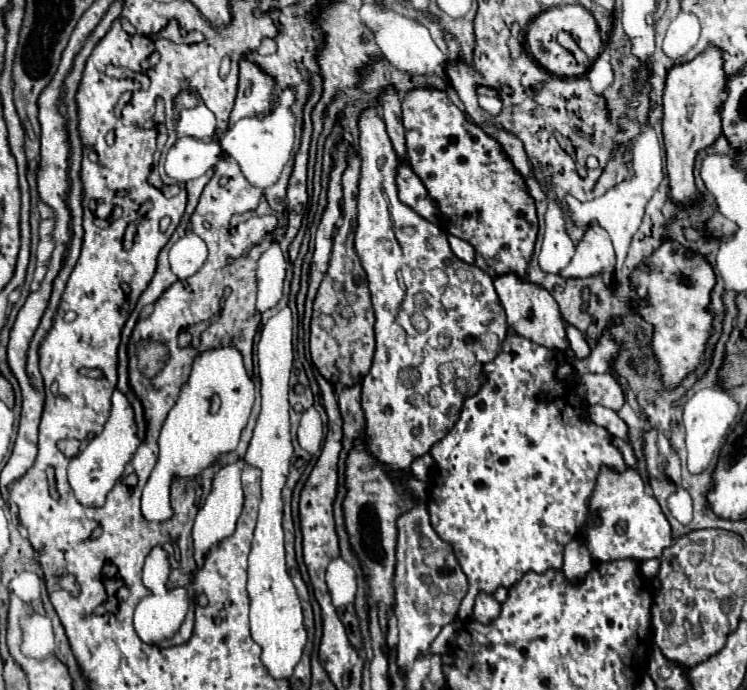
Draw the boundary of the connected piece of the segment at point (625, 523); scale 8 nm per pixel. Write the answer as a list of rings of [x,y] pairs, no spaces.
[[[602,466],[594,494],[588,498],[588,510],[598,514],[600,518],[600,526],[586,524],[586,528],[582,530],[582,540],[594,560],[610,562],[632,558],[644,562],[650,558],[660,558],[662,550],[672,544],[670,524],[658,500],[646,492],[644,480],[634,468],[616,472],[612,468]]]

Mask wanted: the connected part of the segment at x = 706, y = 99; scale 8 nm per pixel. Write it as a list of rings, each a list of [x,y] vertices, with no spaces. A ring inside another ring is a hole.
[[[716,46],[706,48],[694,60],[674,64],[666,72],[664,84],[664,146],[666,146],[666,170],[670,178],[670,198],[676,204],[692,204],[698,196],[694,184],[694,160],[698,150],[712,146],[712,142],[722,134],[720,110],[728,96],[726,90],[728,76],[724,72],[724,52]]]

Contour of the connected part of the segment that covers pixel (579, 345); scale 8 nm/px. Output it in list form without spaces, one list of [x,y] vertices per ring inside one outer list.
[[[566,324],[566,330],[568,330],[568,336],[570,336],[570,346],[572,346],[574,354],[578,358],[586,358],[590,354],[590,348],[588,348],[588,342],[586,342],[584,334],[578,332],[576,328],[570,328],[570,324]]]

